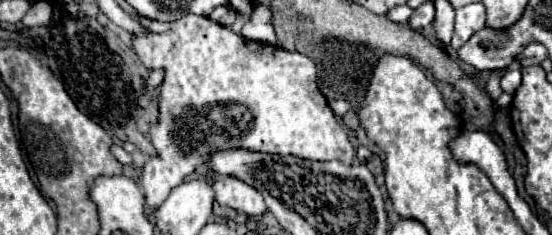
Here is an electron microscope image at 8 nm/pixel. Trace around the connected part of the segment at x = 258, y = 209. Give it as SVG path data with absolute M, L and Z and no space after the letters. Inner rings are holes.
M216 177L214 191L216 191L216 201L220 205L232 207L250 217L264 215L266 211L266 203L262 195L252 185L246 185L244 181L238 181L236 177Z

